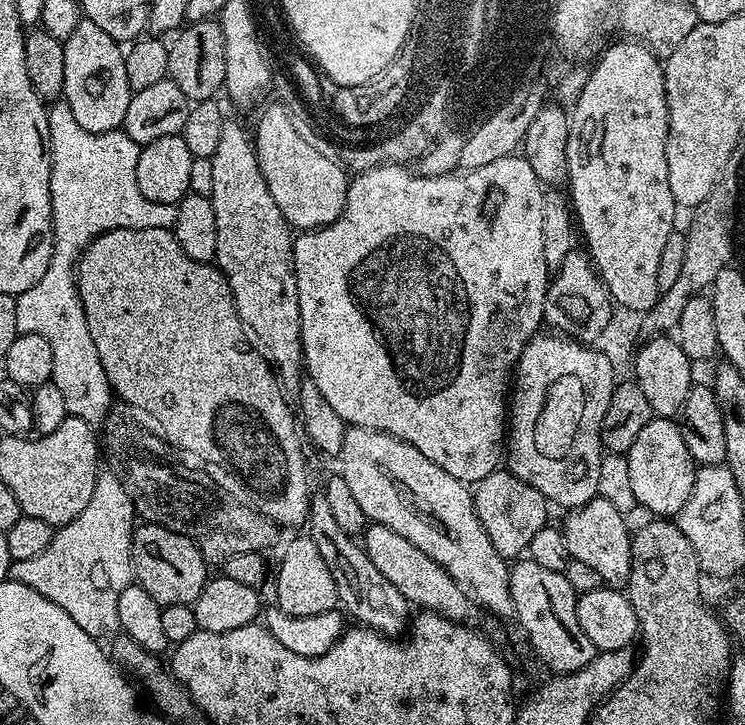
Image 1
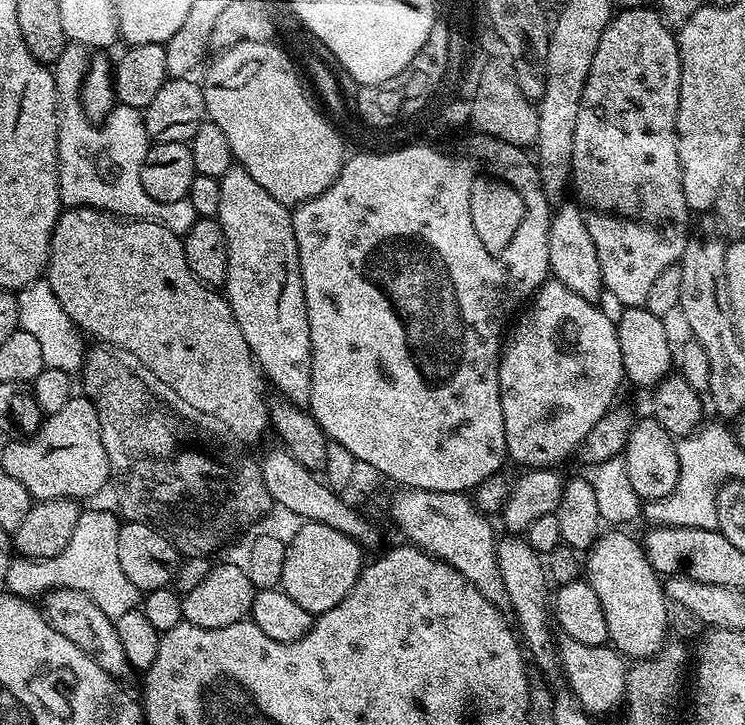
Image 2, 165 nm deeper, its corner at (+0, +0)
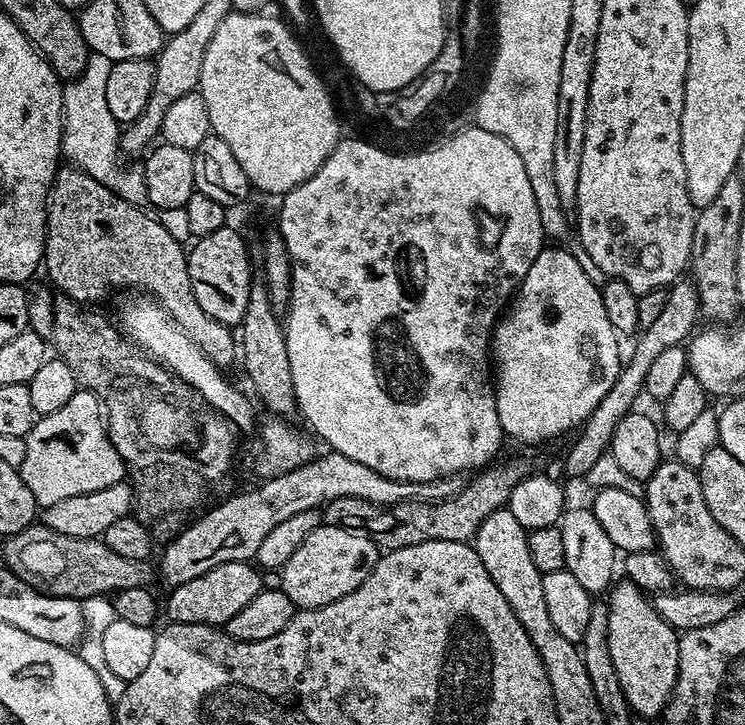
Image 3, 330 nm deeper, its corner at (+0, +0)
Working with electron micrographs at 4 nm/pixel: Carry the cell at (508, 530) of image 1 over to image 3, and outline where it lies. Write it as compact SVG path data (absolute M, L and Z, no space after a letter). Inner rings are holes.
M681 278L667 289L666 307L662 309L662 314L655 322L646 326L635 337L636 349L632 352L632 357L623 361L618 378L610 390L606 390L606 398L598 402L598 406L590 414L590 418L579 429L580 437L576 440L576 445L568 452L568 457L564 460L564 468L572 476L587 477L590 466L598 462L598 458L604 456L610 448L614 438L614 430L618 430L618 422L627 412L633 411L637 407L636 399L644 392L646 373L650 366L662 354L662 350L667 348L679 348L693 335L697 327L696 320L701 319L700 299L696 293L696 285L691 279ZM696 324L696 325L695 325ZM693 327L693 328L692 328ZM641 335L641 336L640 336ZM640 336L640 337L639 337Z

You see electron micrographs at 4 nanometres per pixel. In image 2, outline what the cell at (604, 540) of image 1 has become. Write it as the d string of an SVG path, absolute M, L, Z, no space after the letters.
M608 530L600 535L587 549L582 568L588 585L598 594L598 602L602 602L611 647L633 661L647 660L655 657L669 639L670 601L664 594L661 577L650 566L643 543L624 532L627 531Z

